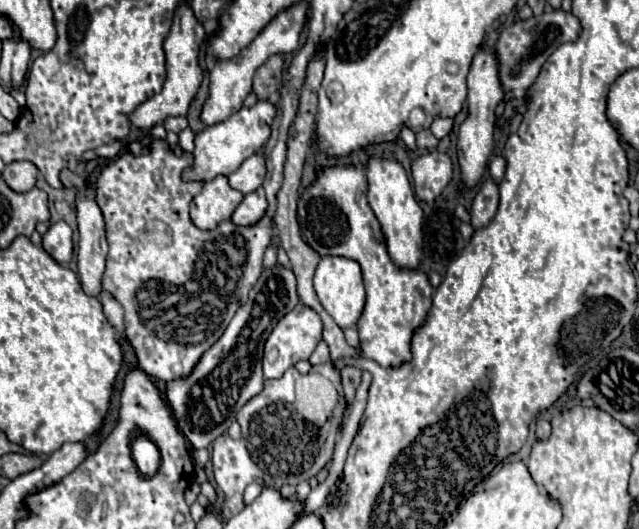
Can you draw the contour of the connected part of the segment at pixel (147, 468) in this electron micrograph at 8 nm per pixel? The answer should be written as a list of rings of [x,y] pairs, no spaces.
[[[138,432],[138,434],[132,438],[130,450],[132,450],[132,458],[134,458],[136,466],[140,468],[140,474],[152,476],[152,472],[156,472],[158,462],[160,462],[158,446],[156,446],[146,434],[140,434],[140,432]]]

